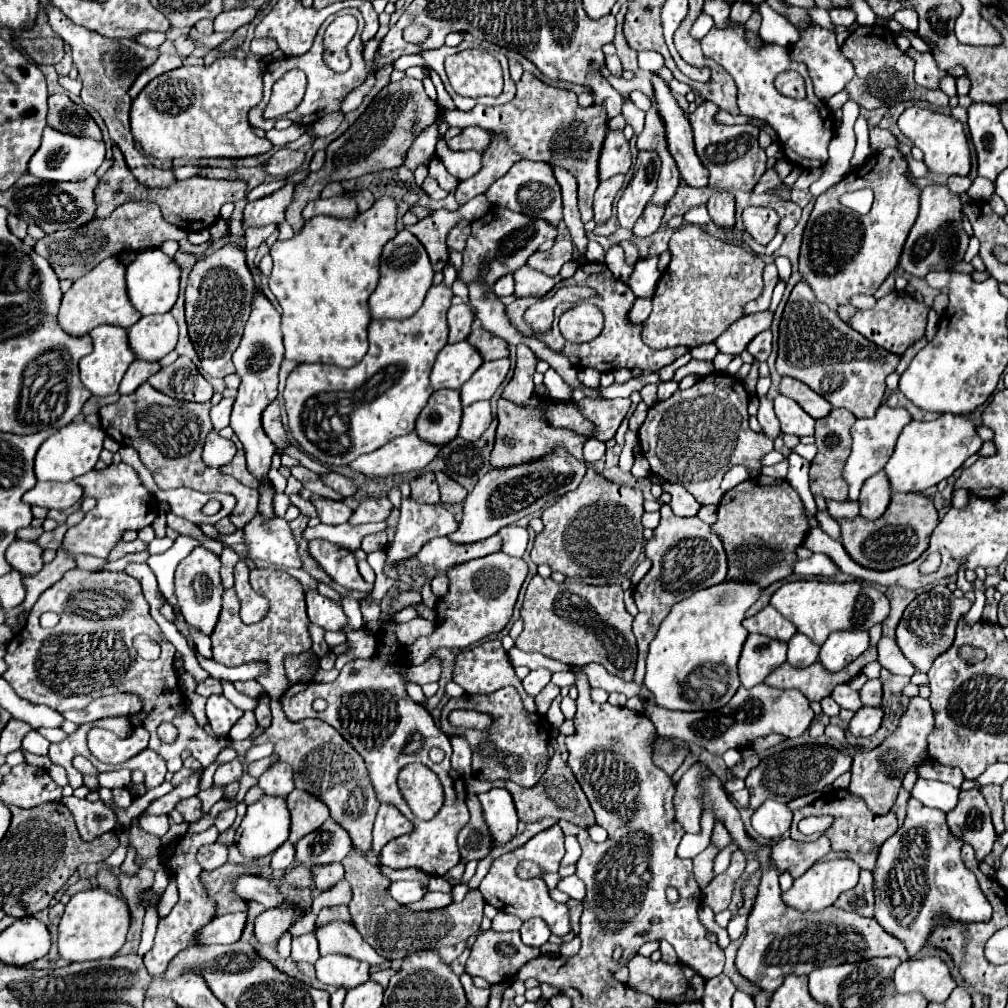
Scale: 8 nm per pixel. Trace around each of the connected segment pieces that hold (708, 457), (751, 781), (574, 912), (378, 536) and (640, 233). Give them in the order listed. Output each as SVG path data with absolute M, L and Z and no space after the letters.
M712 372L700 382L696 382L688 390L676 390L668 400L656 402L648 410L648 418L638 430L638 440L642 446L642 454L650 462L652 474L662 476L666 482L672 484L682 484L698 504L718 504L722 498L720 482L724 474L734 466L734 464L744 464L748 468L762 468L760 458L774 450L774 442L764 436L756 434L748 426L748 392L744 384L726 372Z
M802 744L766 756L746 776L746 788L750 792L750 808L756 810L768 798L786 804L810 792L824 792L824 788L830 786L840 774L848 772L850 766L852 756L848 754L848 750L836 750L826 744Z
M569 899L568 906L570 906L570 916L572 916L572 930L578 936L578 932L580 932L580 917L583 912L583 902Z
M376 532L376 534L372 534L372 536L366 536L366 538L362 540L362 546L360 546L360 548L362 548L366 554L386 548L386 532Z
M648 204L642 212L642 216L638 218L636 226L634 226L634 234L638 238L646 238L652 232L656 232L662 224L662 216L664 216L664 206L656 206L656 204Z

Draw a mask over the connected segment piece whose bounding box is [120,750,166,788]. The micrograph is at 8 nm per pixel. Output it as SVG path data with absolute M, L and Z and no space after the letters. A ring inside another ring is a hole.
M144 750L136 756L132 756L128 762L124 762L120 768L132 768L132 770L142 770L146 774L146 788L156 788L164 782L164 758L156 754L154 750ZM150 782L154 786L150 786ZM160 782L160 784L156 784Z

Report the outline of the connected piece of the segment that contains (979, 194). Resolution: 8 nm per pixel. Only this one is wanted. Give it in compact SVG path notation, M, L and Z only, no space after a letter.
M978 176L966 194L974 200L988 200L994 194L994 184L990 180L984 180Z

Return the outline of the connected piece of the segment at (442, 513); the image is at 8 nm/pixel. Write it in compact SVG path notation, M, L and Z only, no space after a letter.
M412 496L402 498L400 522L392 548L388 548L388 562L396 564L410 556L436 536L448 536L458 530L458 522L442 504L420 504Z

